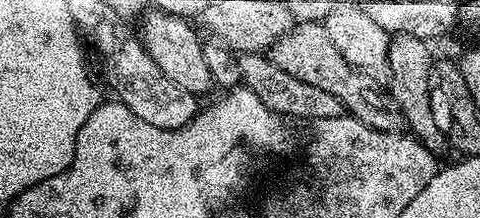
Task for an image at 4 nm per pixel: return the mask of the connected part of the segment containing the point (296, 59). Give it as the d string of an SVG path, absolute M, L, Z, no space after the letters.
M298 22L287 34L279 37L279 41L275 41L275 45L269 48L267 56L270 61L292 77L323 89L326 93L331 93L331 96L340 101L342 108L359 121L363 121L363 125L380 131L402 130L401 110L394 103L392 95L382 84L380 87L373 80L376 78L370 72L361 71L345 60L343 53L335 49L335 44L331 41L324 22Z

